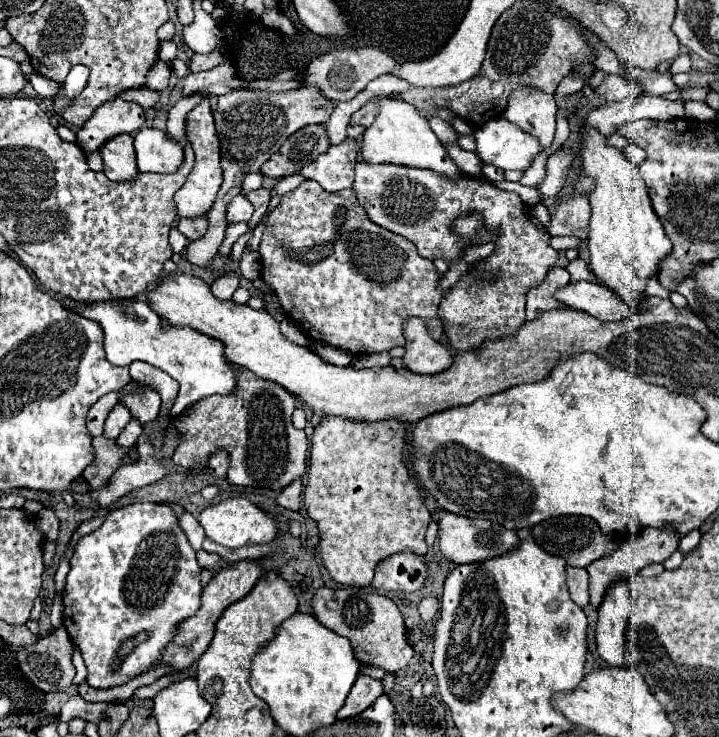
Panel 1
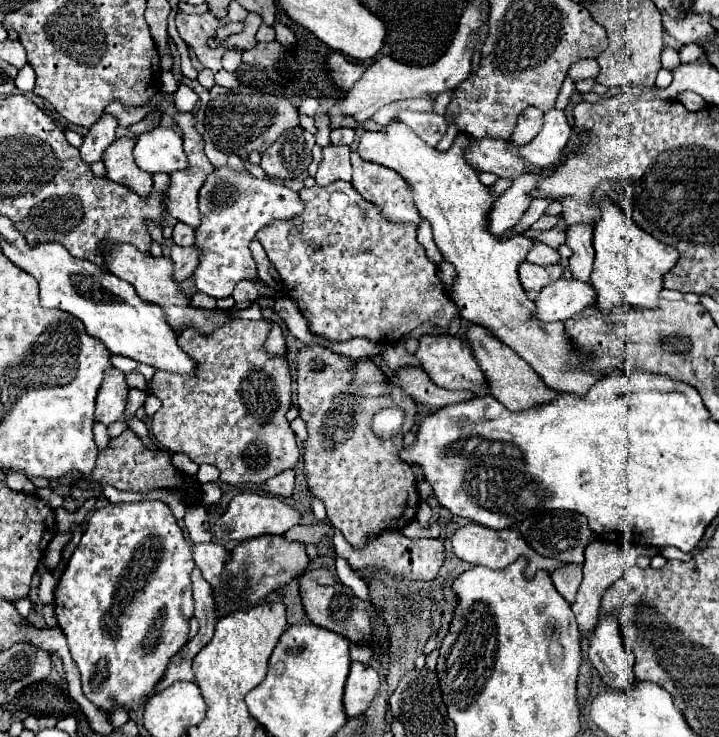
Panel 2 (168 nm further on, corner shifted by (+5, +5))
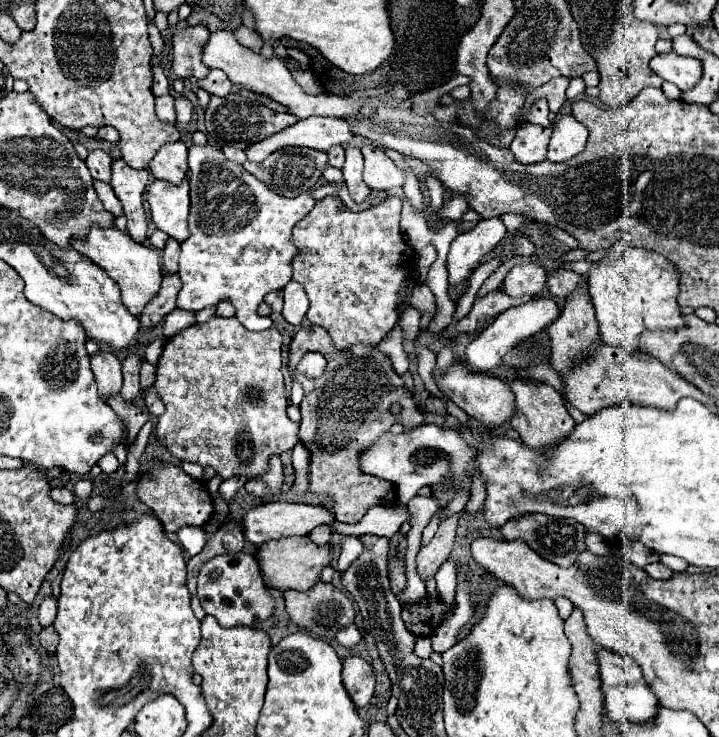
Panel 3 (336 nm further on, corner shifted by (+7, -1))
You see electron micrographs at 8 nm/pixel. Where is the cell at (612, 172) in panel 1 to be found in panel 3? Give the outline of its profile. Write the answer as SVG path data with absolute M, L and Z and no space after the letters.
M616 242L614 248L608 250L608 256L596 262L596 266L588 272L588 292L592 296L592 304L596 310L596 320L600 324L600 342L608 346L622 348L630 352L630 356L644 352L640 346L640 336L646 330L676 330L686 326L684 316L678 306L678 272L674 264L664 260L664 256L640 248L632 248L626 242Z

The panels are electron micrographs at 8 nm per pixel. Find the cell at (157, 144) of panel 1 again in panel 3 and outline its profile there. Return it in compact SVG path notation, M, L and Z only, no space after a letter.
M184 142L164 144L150 162L150 172L156 180L166 180L178 186L188 174L188 148Z

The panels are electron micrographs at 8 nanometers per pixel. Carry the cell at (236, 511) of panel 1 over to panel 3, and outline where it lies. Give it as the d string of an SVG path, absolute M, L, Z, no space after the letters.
M270 502L270 504L262 504L250 510L244 516L246 538L256 546L266 544L270 540L288 538L288 536L306 536L316 526L332 524L332 522L334 522L334 516L324 506L312 506L312 504L302 504L302 502Z

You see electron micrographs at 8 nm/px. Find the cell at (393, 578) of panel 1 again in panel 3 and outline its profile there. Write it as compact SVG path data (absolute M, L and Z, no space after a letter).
M460 514L444 516L440 520L438 532L434 534L432 542L428 546L422 546L422 550L418 552L418 572L420 572L422 580L426 580L428 576L434 576L436 570L440 568L440 564L450 556L458 520L460 520Z

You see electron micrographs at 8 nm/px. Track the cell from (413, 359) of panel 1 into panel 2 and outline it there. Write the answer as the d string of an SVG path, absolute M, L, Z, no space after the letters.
M424 334L418 338L418 350L414 352L414 358L420 362L420 366L424 368L424 372L432 378L434 384L448 388L448 390L474 390L478 396L488 394L486 388L486 376L480 370L480 366L476 364L472 350L458 338L446 334L446 336L438 336L438 334Z

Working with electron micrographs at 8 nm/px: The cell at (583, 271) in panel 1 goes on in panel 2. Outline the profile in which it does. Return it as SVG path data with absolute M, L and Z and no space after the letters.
M538 242L534 244L534 248L528 252L528 262L534 262L534 264L540 264L540 266L548 266L548 264L558 264L560 262L560 254L546 246L544 242Z

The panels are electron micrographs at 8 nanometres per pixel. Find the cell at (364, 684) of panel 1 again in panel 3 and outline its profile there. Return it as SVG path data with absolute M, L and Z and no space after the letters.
M348 656L342 660L342 664L344 664L342 684L350 694L352 702L356 704L356 708L364 708L374 694L374 684L376 684L374 670L370 662L366 662L360 656Z

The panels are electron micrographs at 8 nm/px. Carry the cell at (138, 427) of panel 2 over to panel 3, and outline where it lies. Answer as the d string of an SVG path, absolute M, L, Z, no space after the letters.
M100 348L90 358L90 368L96 376L98 390L104 398L120 392L123 384L122 364L120 364L120 358L114 352L110 352L108 348Z

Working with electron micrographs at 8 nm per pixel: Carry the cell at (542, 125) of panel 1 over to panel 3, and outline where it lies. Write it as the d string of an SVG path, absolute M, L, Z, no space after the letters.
M520 124L516 138L510 144L514 158L520 164L538 164L546 160L546 148L550 142L550 128L542 128L536 124Z

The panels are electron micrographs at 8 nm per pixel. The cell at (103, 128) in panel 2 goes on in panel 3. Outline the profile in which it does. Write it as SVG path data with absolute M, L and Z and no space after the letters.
M94 150L94 152L90 152L88 158L86 158L86 166L88 166L90 174L92 174L96 180L110 182L112 158L110 158L104 150Z

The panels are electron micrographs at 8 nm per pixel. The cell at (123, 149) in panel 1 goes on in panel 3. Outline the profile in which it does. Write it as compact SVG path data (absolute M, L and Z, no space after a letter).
M122 158L112 164L112 182L114 194L122 202L124 216L128 220L126 230L134 238L134 242L144 244L146 240L146 214L142 208L142 192L148 184L148 172L146 170L134 170L130 168Z

